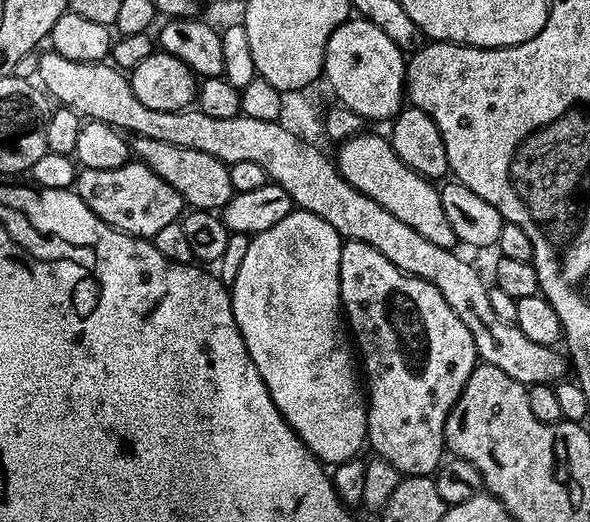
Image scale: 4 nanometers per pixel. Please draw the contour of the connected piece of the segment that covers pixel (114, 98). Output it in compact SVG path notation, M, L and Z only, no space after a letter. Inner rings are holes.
M46 51L45 54L40 54L37 57L35 77L40 88L58 106L73 109L76 113L81 114L82 118L114 125L122 133L133 137L163 139L163 143L175 143L175 147L191 147L195 151L207 151L207 155L215 155L215 159L224 161L228 166L235 163L255 163L257 166L263 167L270 182L283 187L283 191L287 191L287 195L291 195L293 204L298 210L319 215L319 219L323 219L327 223L331 223L331 227L335 227L335 231L341 238L367 243L371 247L375 247L375 251L379 251L379 255L391 259L391 263L395 263L395 267L399 267L410 277L418 277L431 283L431 287L435 287L439 291L439 295L443 295L443 299L447 299L447 307L451 307L451 311L455 311L455 315L459 315L459 319L463 319L463 327L467 327L467 331L471 331L471 339L475 339L478 358L484 364L499 367L499 371L511 375L511 379L515 379L520 385L526 387L557 383L566 376L566 358L562 354L561 358L556 353L558 351L556 348L534 343L532 339L527 339L527 335L523 335L523 331L519 331L517 324L503 323L503 319L499 319L499 315L495 315L495 311L491 311L490 286L487 281L485 285L484 279L477 274L477 269L471 262L464 261L453 249L444 249L437 246L436 243L431 243L431 239L423 239L423 235L419 235L419 231L414 231L411 227L407 227L407 223L395 219L395 215L391 215L391 211L379 207L379 203L375 203L375 199L367 199L367 195L355 191L355 187L351 187L351 183L347 183L343 179L336 164L330 158L328 161L311 142L304 141L304 136L291 134L290 131L284 130L279 121L251 119L244 115L238 115L231 119L211 119L211 115L207 115L200 107L190 107L179 111L155 111L151 107L143 107L143 103L139 103L139 99L135 99L135 91L131 87L129 77L126 74L121 74L120 68L117 69L112 69L109 63L100 61L79 63L75 59L67 59L61 53Z

